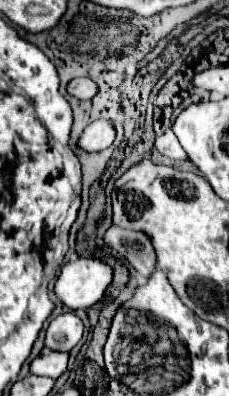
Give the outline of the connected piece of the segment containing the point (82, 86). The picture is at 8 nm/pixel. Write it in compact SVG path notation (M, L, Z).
M78 77L78 79L72 79L72 81L66 85L66 91L68 91L72 97L76 97L76 99L90 99L90 97L96 95L98 87L96 87L90 79Z

